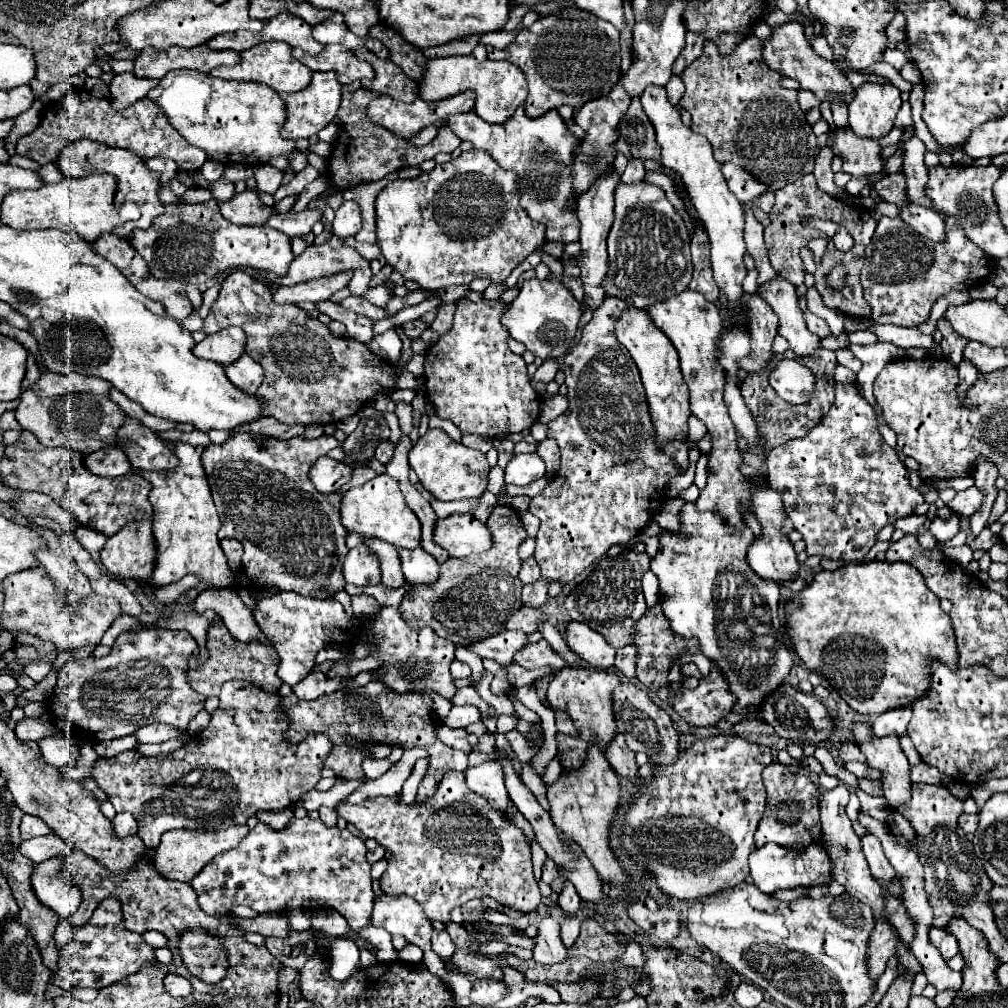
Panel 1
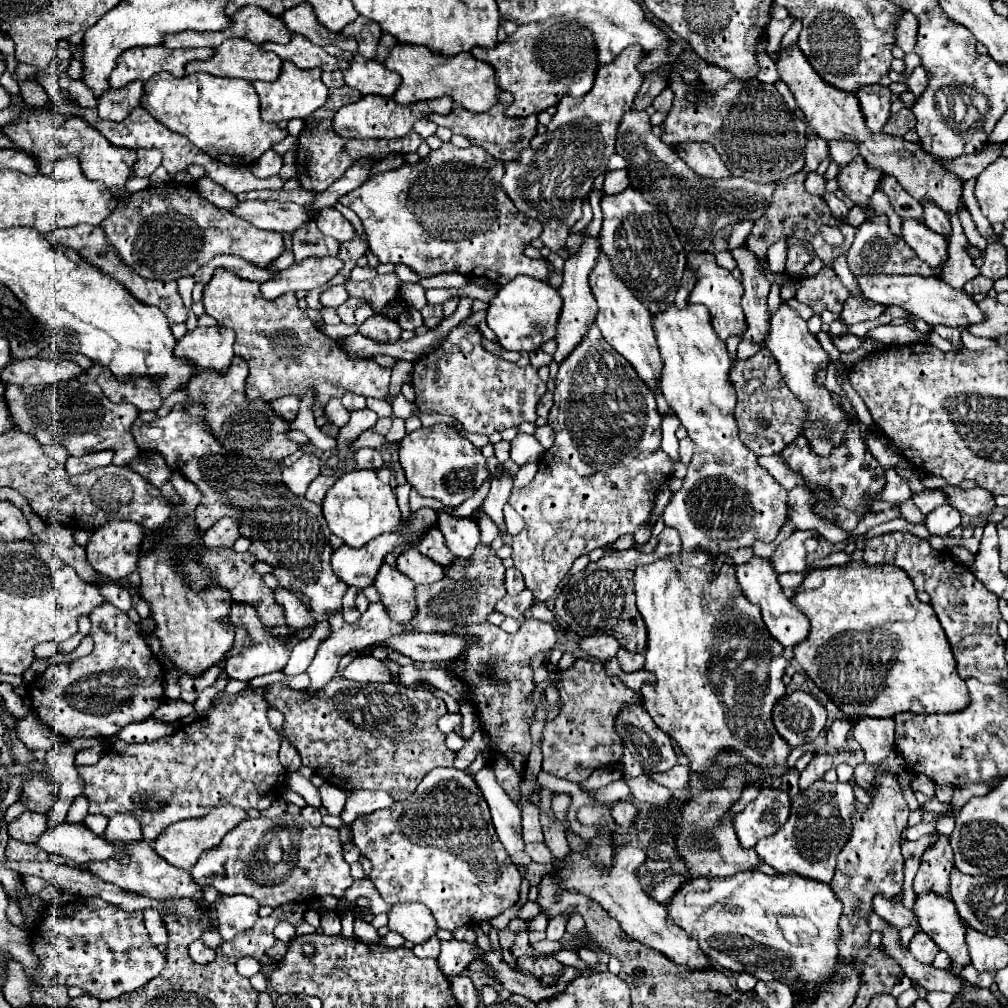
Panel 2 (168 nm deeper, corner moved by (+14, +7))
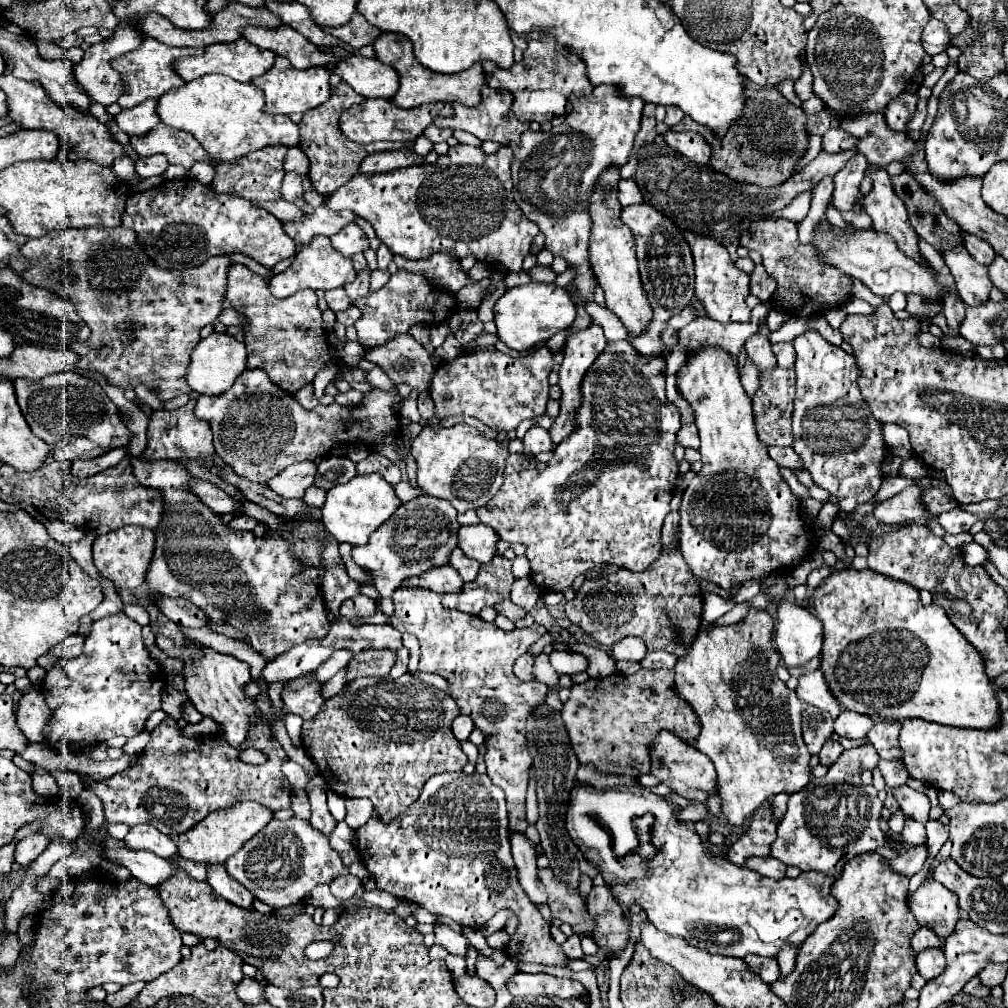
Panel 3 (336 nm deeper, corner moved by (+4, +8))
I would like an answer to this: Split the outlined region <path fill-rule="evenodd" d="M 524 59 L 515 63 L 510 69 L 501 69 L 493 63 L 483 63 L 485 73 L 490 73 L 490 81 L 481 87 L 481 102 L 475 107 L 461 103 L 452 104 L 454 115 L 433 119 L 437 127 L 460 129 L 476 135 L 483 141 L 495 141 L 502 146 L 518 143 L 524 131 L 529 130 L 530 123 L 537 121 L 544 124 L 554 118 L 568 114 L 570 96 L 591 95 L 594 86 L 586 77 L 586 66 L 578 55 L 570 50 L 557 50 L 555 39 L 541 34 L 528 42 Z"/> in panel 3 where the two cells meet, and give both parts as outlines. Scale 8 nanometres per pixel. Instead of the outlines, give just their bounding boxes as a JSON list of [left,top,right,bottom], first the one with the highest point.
[[483,34,594,124],[433,84,531,146]]

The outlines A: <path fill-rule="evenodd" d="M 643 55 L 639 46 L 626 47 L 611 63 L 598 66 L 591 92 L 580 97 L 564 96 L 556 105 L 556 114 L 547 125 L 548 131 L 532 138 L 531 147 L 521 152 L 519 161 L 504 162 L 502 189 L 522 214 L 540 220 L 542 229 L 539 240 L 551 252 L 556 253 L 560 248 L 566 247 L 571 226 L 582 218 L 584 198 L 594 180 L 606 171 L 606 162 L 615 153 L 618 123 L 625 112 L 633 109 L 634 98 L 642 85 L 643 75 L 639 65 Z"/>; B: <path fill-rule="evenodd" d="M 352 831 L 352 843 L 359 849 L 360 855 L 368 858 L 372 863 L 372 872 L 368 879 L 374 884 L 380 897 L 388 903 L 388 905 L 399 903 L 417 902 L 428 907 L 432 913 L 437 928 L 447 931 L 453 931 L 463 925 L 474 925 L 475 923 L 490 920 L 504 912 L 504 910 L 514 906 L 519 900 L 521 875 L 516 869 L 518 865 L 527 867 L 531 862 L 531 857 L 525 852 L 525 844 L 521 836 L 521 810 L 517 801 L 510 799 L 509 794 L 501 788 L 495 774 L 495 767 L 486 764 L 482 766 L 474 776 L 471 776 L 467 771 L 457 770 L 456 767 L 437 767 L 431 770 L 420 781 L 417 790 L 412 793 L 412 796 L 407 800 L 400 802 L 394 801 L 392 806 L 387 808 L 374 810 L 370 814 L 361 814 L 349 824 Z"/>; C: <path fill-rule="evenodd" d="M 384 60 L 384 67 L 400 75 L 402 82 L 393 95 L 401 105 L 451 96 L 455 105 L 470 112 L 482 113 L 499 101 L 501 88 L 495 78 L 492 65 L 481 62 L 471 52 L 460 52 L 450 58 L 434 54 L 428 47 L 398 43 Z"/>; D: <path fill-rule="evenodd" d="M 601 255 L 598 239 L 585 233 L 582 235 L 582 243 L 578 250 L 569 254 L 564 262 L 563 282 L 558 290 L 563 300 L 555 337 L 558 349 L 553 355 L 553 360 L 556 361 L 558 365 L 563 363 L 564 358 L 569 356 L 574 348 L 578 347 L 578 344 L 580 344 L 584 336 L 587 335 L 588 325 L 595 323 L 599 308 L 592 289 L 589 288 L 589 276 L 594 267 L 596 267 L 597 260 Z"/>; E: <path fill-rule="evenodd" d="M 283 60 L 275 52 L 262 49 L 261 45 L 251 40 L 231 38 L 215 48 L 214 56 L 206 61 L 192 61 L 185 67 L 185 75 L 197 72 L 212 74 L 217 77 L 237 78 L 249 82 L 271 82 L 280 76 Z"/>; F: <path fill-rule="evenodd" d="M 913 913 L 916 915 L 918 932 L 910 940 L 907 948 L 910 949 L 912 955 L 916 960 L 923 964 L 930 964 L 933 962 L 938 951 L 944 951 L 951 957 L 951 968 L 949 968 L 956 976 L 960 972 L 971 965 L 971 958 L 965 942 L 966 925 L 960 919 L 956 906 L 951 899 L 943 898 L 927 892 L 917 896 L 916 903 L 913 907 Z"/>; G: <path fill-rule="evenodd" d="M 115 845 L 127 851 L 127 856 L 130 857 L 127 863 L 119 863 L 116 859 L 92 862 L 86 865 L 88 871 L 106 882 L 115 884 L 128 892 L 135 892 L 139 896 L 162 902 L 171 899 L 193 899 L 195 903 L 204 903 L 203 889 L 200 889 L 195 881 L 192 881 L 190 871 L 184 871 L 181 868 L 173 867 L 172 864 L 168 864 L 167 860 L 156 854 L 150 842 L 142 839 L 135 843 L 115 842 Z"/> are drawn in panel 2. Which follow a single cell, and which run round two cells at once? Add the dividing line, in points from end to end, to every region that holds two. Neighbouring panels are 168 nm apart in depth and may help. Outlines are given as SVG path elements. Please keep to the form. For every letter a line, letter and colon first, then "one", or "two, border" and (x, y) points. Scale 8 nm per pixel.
A: one
B: two, border (473, 776), (475, 784), (489, 809), (495, 834), (511, 861), (517, 865)
C: one
D: one
E: one
F: two, border (918, 929), (920, 928), (940, 950)
G: one

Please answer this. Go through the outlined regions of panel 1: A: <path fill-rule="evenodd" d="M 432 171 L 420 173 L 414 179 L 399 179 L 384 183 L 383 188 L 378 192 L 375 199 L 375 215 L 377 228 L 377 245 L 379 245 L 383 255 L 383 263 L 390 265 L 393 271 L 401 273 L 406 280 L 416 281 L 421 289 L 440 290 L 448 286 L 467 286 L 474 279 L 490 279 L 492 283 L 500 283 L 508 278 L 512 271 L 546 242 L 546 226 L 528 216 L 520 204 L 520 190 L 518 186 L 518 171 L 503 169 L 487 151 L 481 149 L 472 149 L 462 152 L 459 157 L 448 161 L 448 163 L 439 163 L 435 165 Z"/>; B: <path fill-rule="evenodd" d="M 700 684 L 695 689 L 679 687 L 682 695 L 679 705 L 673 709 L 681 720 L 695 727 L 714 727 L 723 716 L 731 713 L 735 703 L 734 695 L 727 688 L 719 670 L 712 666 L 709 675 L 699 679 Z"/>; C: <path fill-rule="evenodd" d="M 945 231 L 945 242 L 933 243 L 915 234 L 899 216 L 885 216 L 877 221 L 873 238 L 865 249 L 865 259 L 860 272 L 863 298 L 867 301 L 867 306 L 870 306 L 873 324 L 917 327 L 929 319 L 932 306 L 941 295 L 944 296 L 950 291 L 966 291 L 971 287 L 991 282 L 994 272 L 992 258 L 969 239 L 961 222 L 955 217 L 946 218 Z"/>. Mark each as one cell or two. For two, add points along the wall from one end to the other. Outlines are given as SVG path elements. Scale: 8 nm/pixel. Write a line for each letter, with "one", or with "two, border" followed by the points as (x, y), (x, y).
A: one
B: one
C: one

